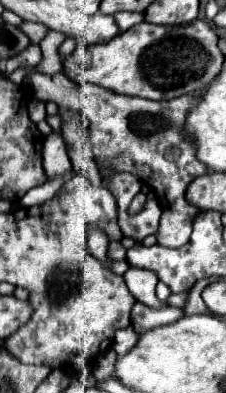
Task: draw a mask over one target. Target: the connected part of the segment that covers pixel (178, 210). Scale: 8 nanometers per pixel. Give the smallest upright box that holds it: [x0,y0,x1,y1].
[24,72,206,248]

